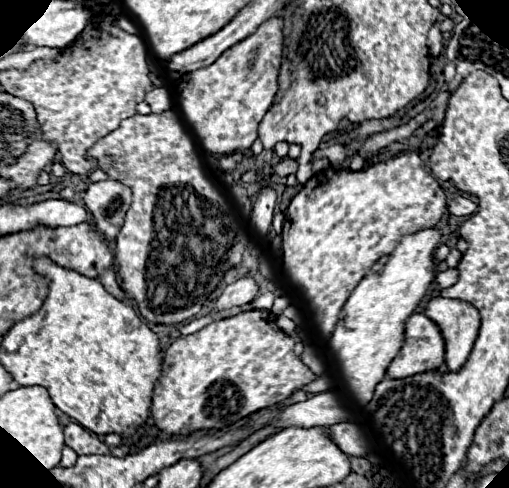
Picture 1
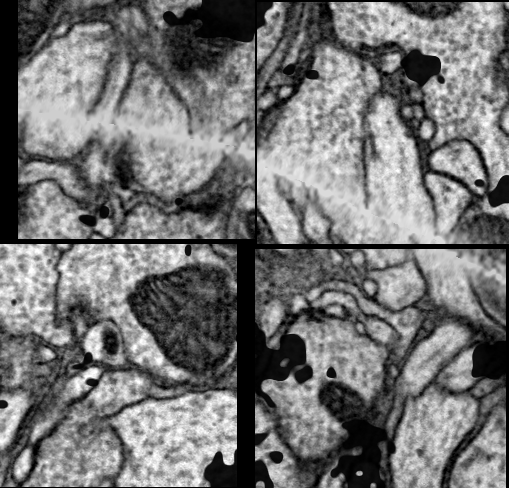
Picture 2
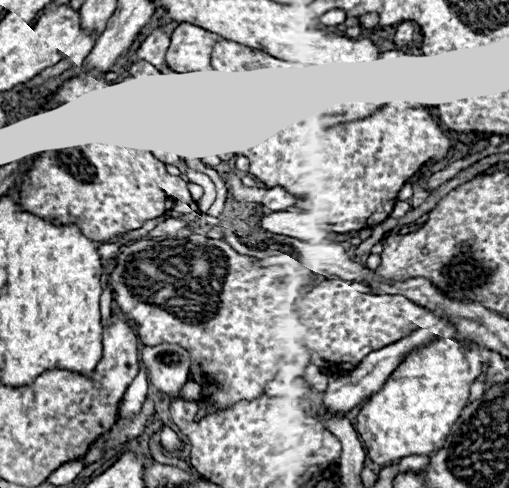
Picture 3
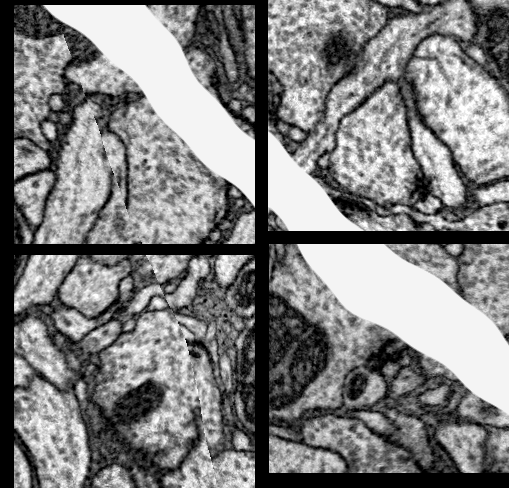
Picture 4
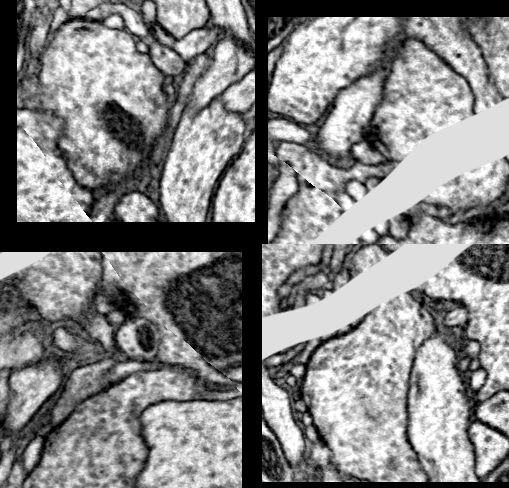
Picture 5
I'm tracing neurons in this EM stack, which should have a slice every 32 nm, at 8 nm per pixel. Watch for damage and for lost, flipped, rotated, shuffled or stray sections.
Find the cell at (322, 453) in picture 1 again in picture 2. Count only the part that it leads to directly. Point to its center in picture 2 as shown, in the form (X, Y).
(434, 426)

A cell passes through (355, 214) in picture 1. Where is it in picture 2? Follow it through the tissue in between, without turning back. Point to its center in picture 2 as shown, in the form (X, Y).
(311, 147)

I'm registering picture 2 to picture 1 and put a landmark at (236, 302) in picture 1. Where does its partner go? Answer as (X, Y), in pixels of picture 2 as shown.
(278, 322)

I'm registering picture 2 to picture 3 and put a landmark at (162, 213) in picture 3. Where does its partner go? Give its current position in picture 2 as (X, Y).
(290, 325)

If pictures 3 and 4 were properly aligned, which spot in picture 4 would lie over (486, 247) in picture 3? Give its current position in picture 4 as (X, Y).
(314, 22)

